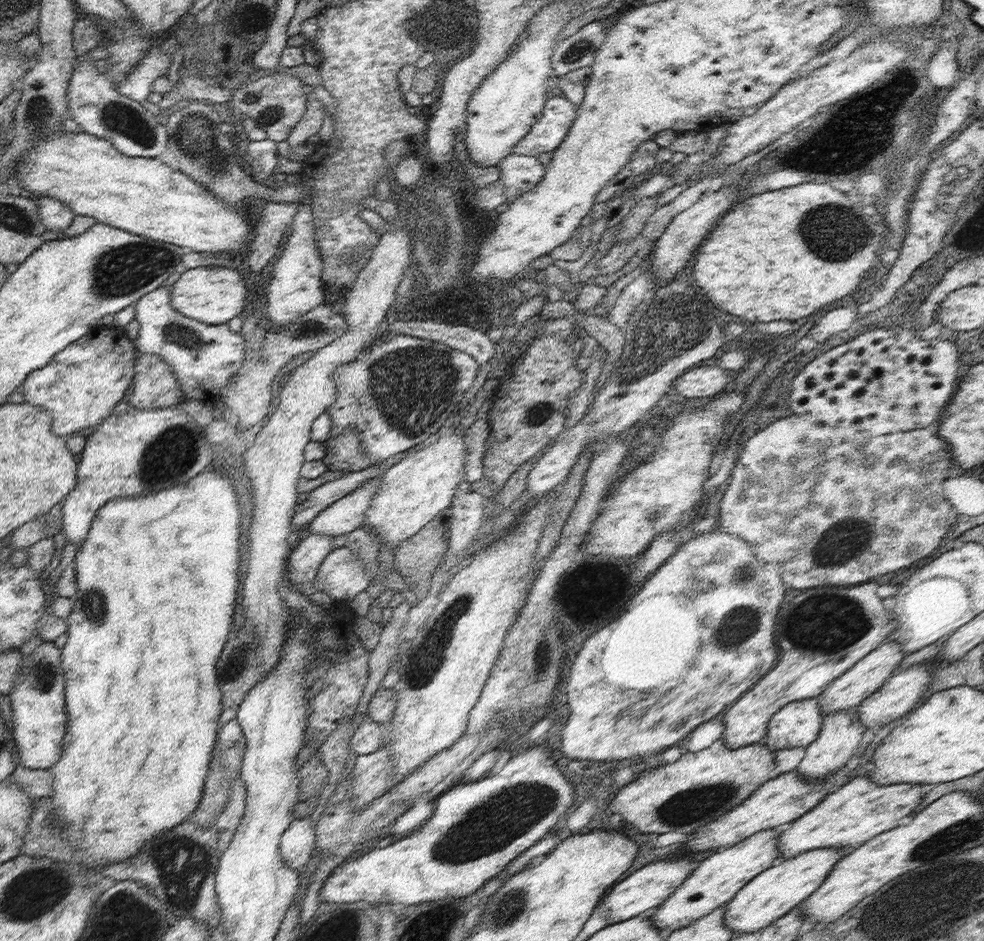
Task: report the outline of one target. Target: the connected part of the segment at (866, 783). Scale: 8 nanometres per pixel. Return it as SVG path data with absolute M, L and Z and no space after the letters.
M858 776L842 785L842 788L828 794L810 813L806 813L792 823L792 827L784 830L778 836L780 860L784 860L814 849L844 849L847 854L874 838L877 834L896 828L910 818L918 803L924 800L927 794L922 792L922 784L894 784L894 786L876 786L870 778Z

